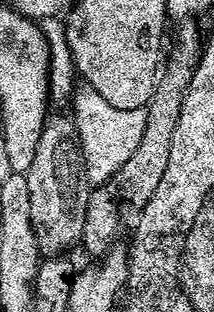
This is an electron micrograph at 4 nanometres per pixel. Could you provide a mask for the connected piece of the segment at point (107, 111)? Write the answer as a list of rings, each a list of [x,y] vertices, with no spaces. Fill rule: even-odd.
[[[78,81],[73,88],[71,117],[77,125],[90,187],[102,186],[108,178],[115,176],[115,172],[119,172],[119,168],[123,168],[126,160],[131,160],[147,125],[145,107],[115,108],[115,104],[107,104],[107,100],[103,100],[103,96],[99,96],[91,84],[82,81]]]

